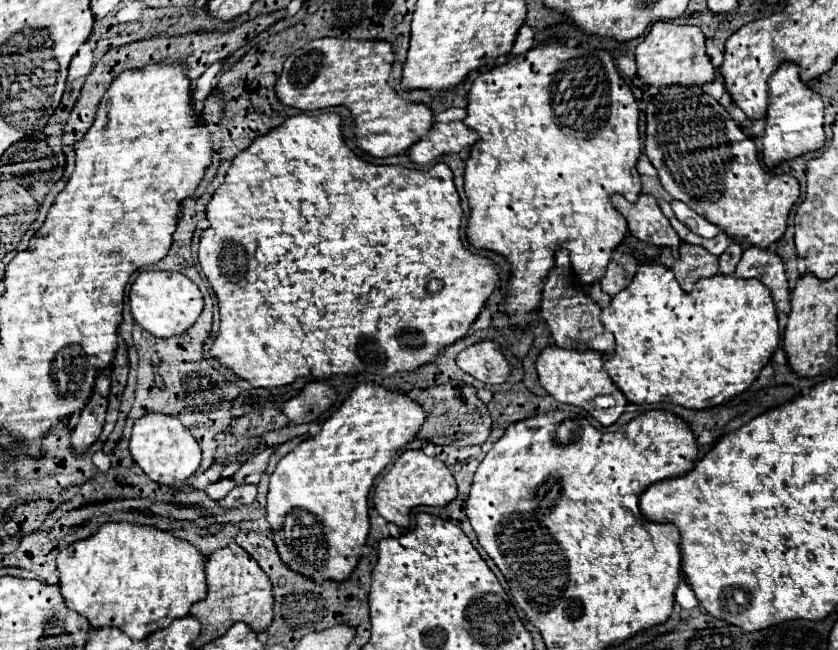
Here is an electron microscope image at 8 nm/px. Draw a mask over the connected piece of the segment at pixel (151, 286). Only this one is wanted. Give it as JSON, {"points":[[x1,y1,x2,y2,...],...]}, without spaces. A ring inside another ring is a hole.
{"points":[[140,272,130,290,130,308,136,324,158,338,170,338,186,332,200,316,204,308,204,298,198,286,180,272]]}

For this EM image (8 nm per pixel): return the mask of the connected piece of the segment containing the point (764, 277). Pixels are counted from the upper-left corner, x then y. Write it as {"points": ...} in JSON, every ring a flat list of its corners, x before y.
{"points":[[746,248,742,260,736,266,738,278,756,278,772,292,774,304,780,312,790,312,790,288,784,274,784,264,778,254,760,248]]}

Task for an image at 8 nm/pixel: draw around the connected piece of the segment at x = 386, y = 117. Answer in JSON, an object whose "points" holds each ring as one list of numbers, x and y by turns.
{"points":[[314,40,286,60,276,96,282,104,306,112,344,106,354,118,354,138,362,152,374,158,396,156,426,136,432,128,432,110,426,104,410,104,394,92,388,84,394,61,392,44,382,40]]}

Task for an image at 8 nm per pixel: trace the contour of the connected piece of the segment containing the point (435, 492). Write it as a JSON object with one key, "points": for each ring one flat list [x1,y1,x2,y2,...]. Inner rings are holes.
{"points":[[406,450,400,458,390,466,390,470,380,478,374,490,374,506,382,518,400,528,410,526,410,512,416,506,446,506,458,496,458,486,448,466,438,460,426,456,422,450]]}

